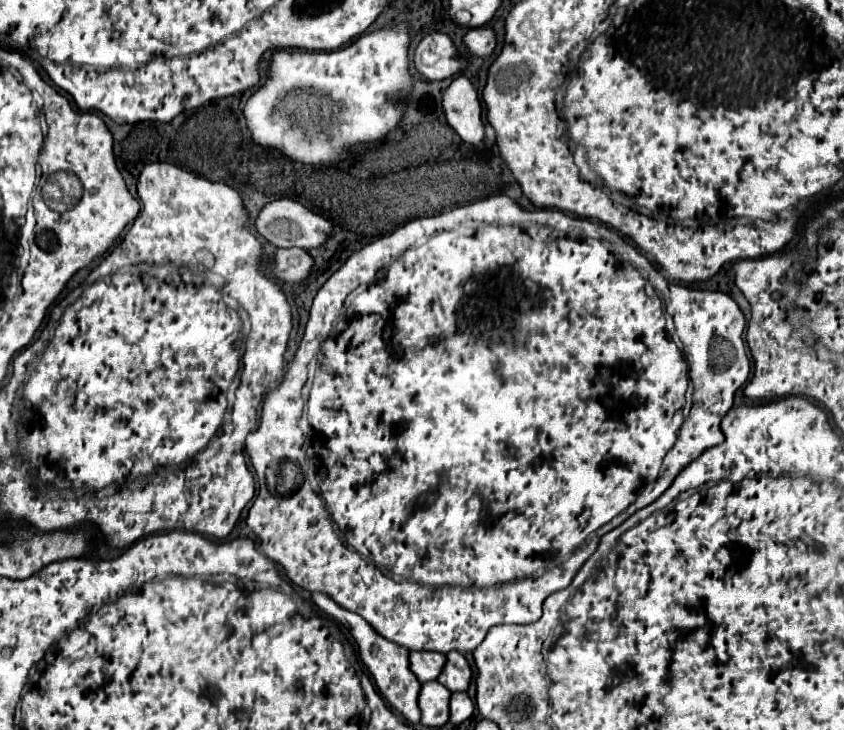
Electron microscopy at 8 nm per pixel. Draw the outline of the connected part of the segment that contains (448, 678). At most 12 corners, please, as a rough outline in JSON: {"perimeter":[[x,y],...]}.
{"perimeter":[[446,654],[438,682],[450,692],[466,692],[472,680],[468,660]]}

